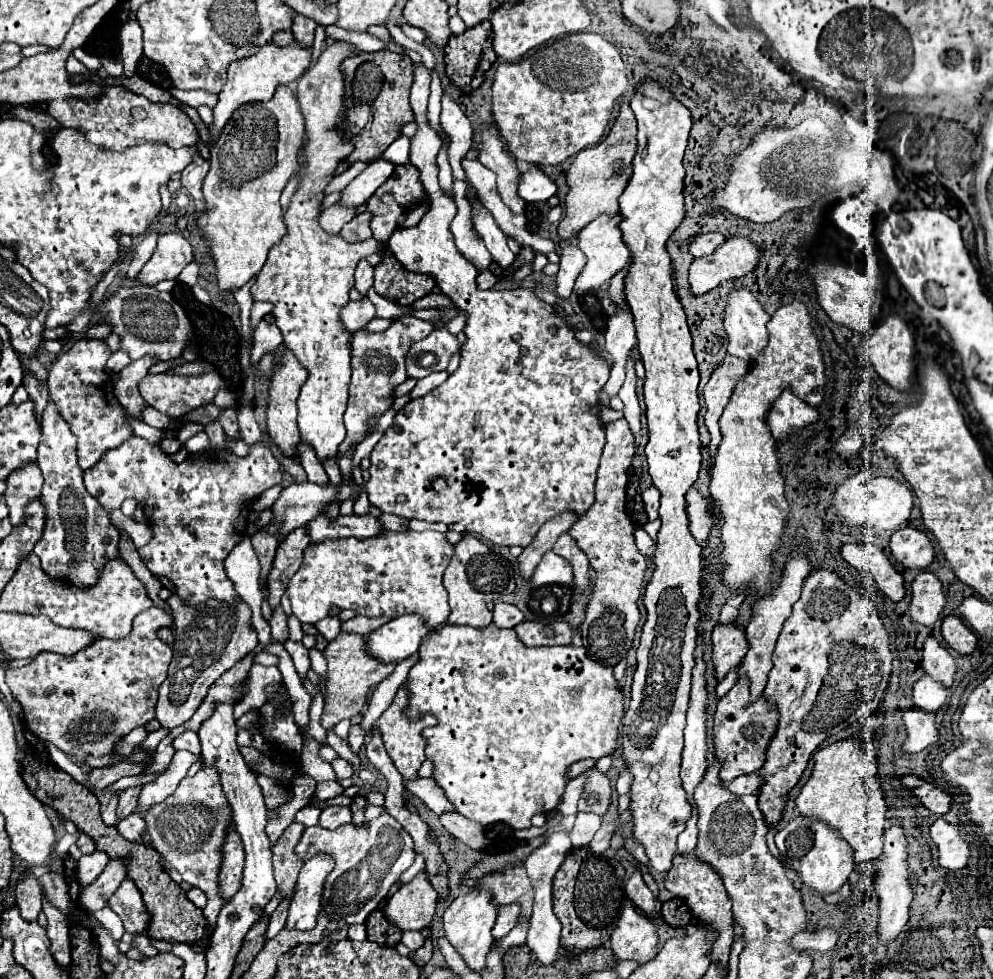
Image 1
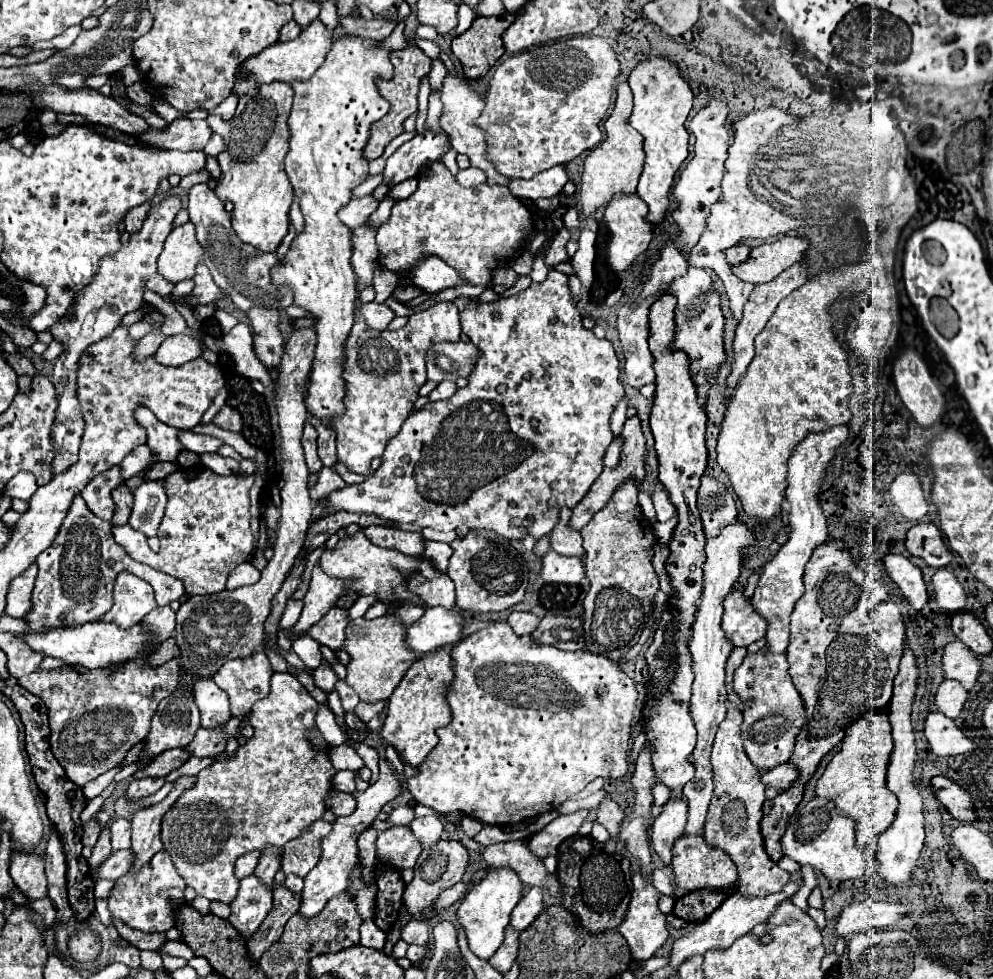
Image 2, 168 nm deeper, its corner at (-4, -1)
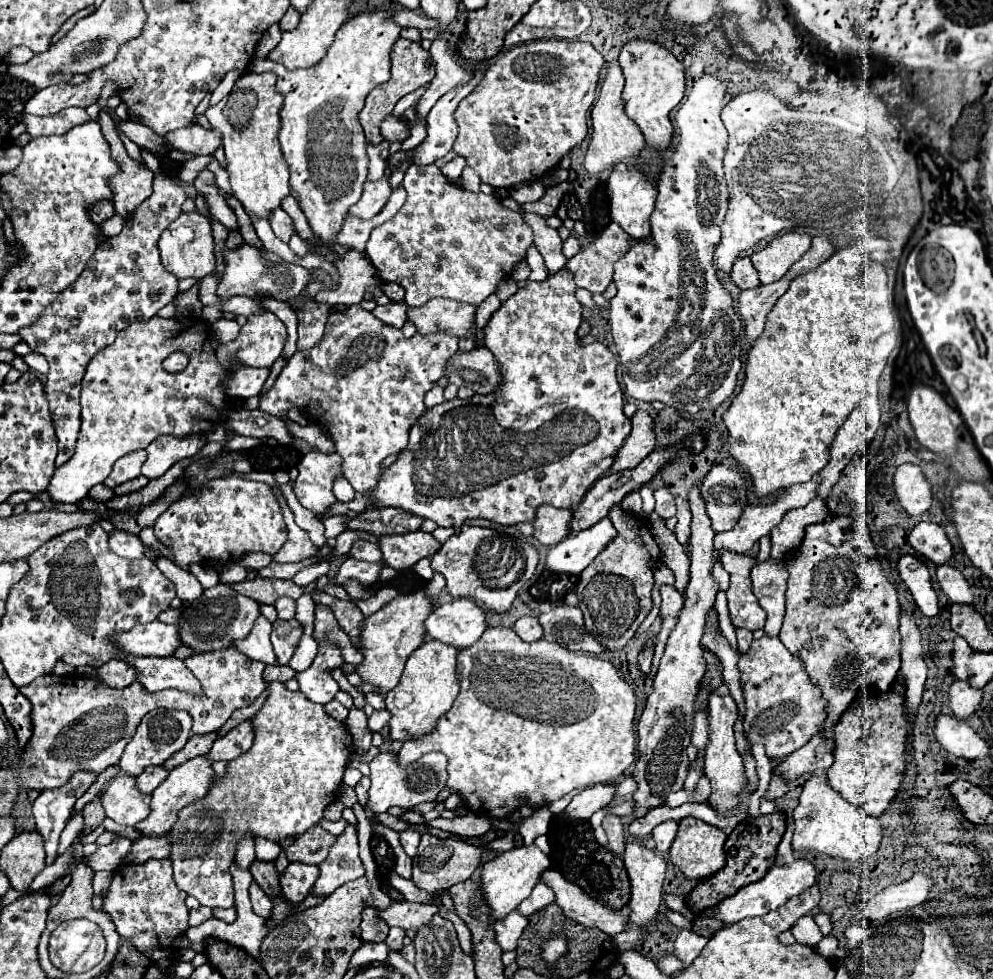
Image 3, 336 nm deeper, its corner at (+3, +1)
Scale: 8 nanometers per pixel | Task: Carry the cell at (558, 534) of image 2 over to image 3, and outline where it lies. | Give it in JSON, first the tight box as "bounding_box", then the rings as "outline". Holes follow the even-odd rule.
{"bounding_box":[533,504,573,546],"outline":[[[543,504],[537,508],[537,516],[533,522],[533,528],[535,528],[533,536],[545,546],[555,546],[569,534],[571,520],[573,520],[571,510],[561,510],[561,508]]]}

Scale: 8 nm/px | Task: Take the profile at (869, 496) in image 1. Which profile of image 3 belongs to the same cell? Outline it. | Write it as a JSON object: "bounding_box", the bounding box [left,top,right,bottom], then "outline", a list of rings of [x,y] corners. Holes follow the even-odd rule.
{"bounding_box":[893,464,931,516],"outline":[[[901,464],[893,476],[895,496],[909,516],[921,516],[931,506],[931,486],[915,464]]]}

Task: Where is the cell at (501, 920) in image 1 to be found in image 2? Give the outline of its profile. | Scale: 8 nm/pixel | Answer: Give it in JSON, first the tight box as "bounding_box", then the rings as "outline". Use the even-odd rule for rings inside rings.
{"bounding_box":[510,888,544,930],"outline":[[[530,888],[524,898],[520,900],[520,904],[514,908],[512,912],[512,920],[510,920],[510,926],[516,928],[516,930],[524,930],[528,928],[536,916],[544,910],[544,896],[542,896],[542,890],[540,888]]]}

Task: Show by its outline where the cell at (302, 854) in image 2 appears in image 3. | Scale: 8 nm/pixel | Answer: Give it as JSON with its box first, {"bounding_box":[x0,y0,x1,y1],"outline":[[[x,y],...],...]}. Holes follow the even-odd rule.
{"bounding_box":[285,826,335,864],"outline":[[[323,826],[309,828],[303,836],[297,836],[285,850],[289,862],[301,864],[319,864],[327,858],[329,846],[335,842],[335,836]]]}

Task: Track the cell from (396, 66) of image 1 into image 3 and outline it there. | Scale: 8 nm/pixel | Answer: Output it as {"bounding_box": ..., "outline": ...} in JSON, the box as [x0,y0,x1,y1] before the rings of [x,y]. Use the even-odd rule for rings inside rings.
{"bounding_box":[359,38,435,146],"outline":[[[399,38],[399,40],[395,42],[393,50],[391,50],[391,78],[389,78],[385,84],[377,86],[377,88],[369,94],[367,104],[365,104],[365,108],[361,110],[361,114],[359,114],[359,122],[361,122],[361,126],[363,126],[363,132],[365,132],[367,142],[373,144],[373,146],[381,144],[385,138],[381,138],[381,128],[379,128],[379,124],[393,112],[395,104],[397,104],[405,94],[409,94],[409,92],[413,92],[413,90],[417,90],[417,88],[429,84],[433,78],[435,78],[435,64],[433,64],[429,52],[425,52],[425,50],[421,48],[421,44],[417,44],[417,42],[411,42],[411,40],[407,40],[407,38]]]}

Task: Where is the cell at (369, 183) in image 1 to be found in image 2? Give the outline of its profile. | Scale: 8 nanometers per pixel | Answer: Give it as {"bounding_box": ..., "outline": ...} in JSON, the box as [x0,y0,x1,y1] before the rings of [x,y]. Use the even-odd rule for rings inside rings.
{"bounding_box":[384,132,450,184],"outline":[[[426,132],[418,134],[410,142],[402,144],[386,162],[384,182],[400,184],[408,178],[416,178],[422,168],[440,160],[442,154],[450,150],[448,134],[444,132]]]}

